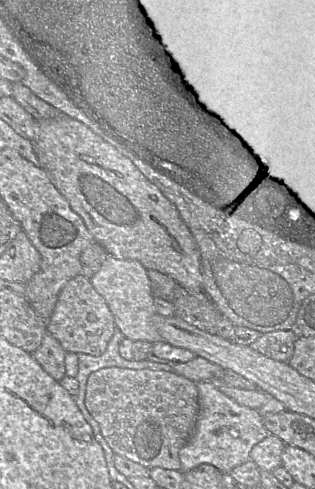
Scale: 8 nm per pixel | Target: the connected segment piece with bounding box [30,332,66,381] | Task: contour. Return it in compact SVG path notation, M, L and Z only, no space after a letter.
M49 332L45 333L40 346L30 354L56 381L61 381L66 376L66 351Z

